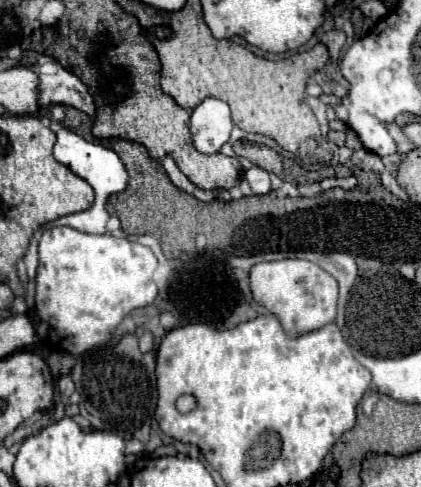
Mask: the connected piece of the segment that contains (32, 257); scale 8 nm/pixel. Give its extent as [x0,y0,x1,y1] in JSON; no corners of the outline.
[24,232,40,282]

